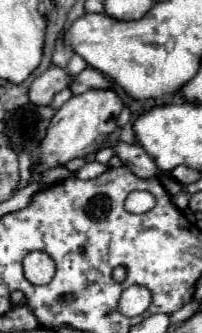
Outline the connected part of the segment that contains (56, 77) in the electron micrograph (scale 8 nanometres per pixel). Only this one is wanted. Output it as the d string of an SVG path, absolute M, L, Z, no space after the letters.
M50 66L46 72L42 72L38 78L34 78L28 96L34 104L44 106L44 104L50 104L52 98L60 90L64 90L70 82L72 82L72 76L66 72L66 68Z

